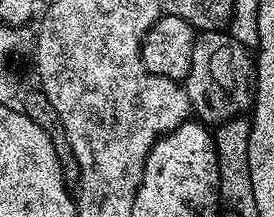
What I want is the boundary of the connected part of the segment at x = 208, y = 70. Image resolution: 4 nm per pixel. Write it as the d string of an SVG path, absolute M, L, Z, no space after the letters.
M228 31L201 32L194 39L191 66L183 87L193 107L192 115L206 126L244 117L253 107L257 69L255 56Z

